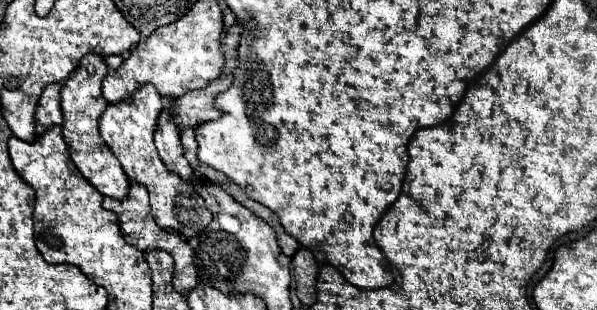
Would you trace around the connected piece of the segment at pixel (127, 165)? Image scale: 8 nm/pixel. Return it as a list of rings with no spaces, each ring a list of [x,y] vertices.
[[[146,84],[144,88],[134,92],[134,96],[130,96],[128,100],[110,104],[106,108],[100,120],[100,136],[114,152],[114,156],[120,160],[130,182],[140,182],[150,192],[150,206],[154,220],[162,228],[172,228],[180,232],[186,240],[190,240],[198,236],[204,228],[208,228],[208,224],[212,222],[212,214],[208,212],[204,198],[196,192],[196,188],[184,182],[174,172],[170,172],[158,156],[158,150],[154,146],[154,132],[162,108],[164,104],[160,94],[156,92],[154,86]]]

